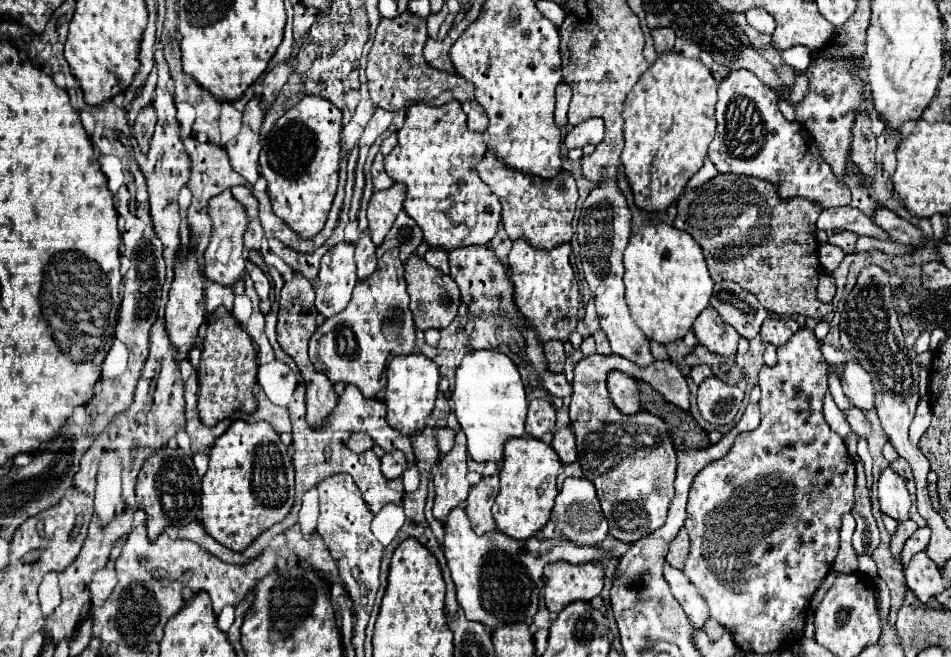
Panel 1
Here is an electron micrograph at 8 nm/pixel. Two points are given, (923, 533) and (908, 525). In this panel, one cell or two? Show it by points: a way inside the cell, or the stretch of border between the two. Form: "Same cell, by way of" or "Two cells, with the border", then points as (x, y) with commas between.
Two cells, with the border (900, 560), (900, 554), (903, 550), (905, 541), (907, 541), (907, 539), (909, 539), (909, 537), (911, 537), (913, 533), (915, 533), (918, 527)

